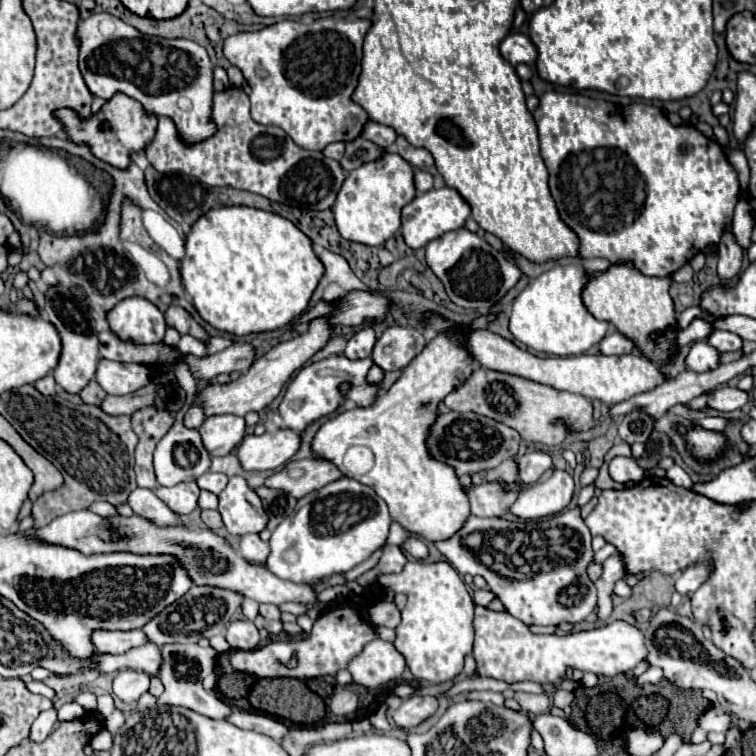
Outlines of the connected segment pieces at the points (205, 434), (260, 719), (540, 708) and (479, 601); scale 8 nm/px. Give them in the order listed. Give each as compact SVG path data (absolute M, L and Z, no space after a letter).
M211 415L199 427L201 441L211 457L231 453L245 435L245 421L237 415Z
M235 709L233 715L229 715L227 721L237 725L237 727L241 727L241 729L259 731L263 735L269 735L269 737L277 739L277 741L287 737L289 731L291 731L285 723L281 723L281 721L277 721L277 719L273 719L273 717L265 715L265 713L247 713L247 711Z
M515 691L515 697L513 697L525 713L529 715L541 715L541 713L547 713L549 711L549 697L545 693L523 693L523 691Z
M477 589L475 595L473 595L473 599L475 599L475 605L487 607L493 599L497 599L497 595L493 591L489 591L489 589Z

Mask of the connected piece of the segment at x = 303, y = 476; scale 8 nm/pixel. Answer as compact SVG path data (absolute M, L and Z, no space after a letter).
M309 457L301 461L289 461L281 471L267 477L263 485L271 489L281 489L295 499L301 499L305 493L321 489L321 485L327 485L337 477L343 475L335 465L329 465L329 461L321 461L317 457Z

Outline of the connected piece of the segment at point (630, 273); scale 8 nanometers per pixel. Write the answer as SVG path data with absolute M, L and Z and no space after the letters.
M611 265L607 273L591 275L589 283L583 289L583 301L593 317L613 323L625 337L633 337L637 341L637 347L643 351L645 357L649 357L655 363L663 363L669 359L671 351L675 351L675 337L669 329L661 341L645 341L645 333L653 333L653 329L665 329L665 325L673 325L675 309L673 299L669 297L669 285L671 277L645 277L643 273L637 273L633 265Z

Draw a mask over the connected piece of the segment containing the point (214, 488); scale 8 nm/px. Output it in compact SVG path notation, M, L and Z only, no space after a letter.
M203 473L199 479L197 479L197 485L199 489L205 489L205 491L211 491L211 493L221 493L227 485L229 477L223 475L223 473Z

